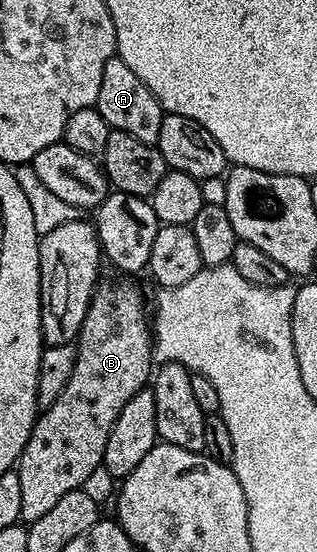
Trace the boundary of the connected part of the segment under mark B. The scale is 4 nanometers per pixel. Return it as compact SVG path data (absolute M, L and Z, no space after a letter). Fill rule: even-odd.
M101 281L92 294L92 303L86 312L86 320L82 320L80 336L74 345L76 359L74 373L66 380L66 388L62 388L62 396L54 400L49 410L37 417L30 432L30 440L26 440L26 448L20 453L18 473L22 480L22 512L20 522L31 524L37 522L66 492L83 487L86 476L94 472L104 461L106 440L110 440L110 432L114 422L126 408L126 404L139 390L149 385L154 374L154 339L150 325L149 311L144 311L144 294L135 286L135 281L107 282Z

